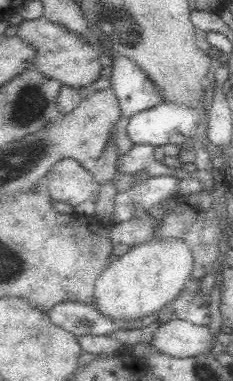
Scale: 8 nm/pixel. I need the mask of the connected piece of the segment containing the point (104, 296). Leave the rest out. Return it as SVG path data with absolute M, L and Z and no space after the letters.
M154 236L152 239L134 245L129 252L114 259L106 270L103 270L100 276L95 280L95 304L97 309L108 318L125 319L142 318L159 311L167 302L174 300L182 291L182 288L191 278L192 269L195 267L195 260L191 248L185 240L180 237Z

